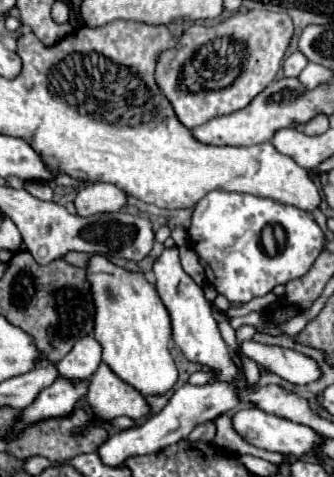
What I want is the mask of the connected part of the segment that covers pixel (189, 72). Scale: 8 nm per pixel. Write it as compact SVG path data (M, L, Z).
M236 11L228 19L216 23L216 25L192 25L188 27L178 45L174 49L164 51L158 55L156 63L156 83L160 91L166 95L166 99L172 103L174 113L178 121L194 129L212 117L228 115L238 109L244 109L280 71L282 59L286 53L286 47L290 43L290 37L294 33L292 19L286 13L274 13L274 11Z

